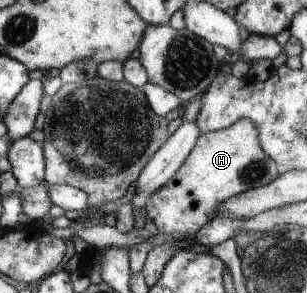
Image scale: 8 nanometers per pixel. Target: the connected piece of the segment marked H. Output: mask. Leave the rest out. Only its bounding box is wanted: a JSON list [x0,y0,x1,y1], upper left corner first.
[145,118,280,236]

